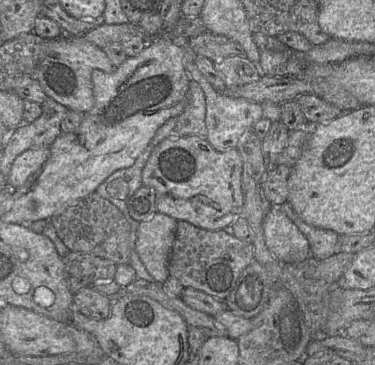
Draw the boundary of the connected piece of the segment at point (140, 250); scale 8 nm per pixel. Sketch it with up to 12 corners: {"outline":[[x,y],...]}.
{"outline":[[175,218],[139,222],[135,250],[157,283],[170,276]]}

